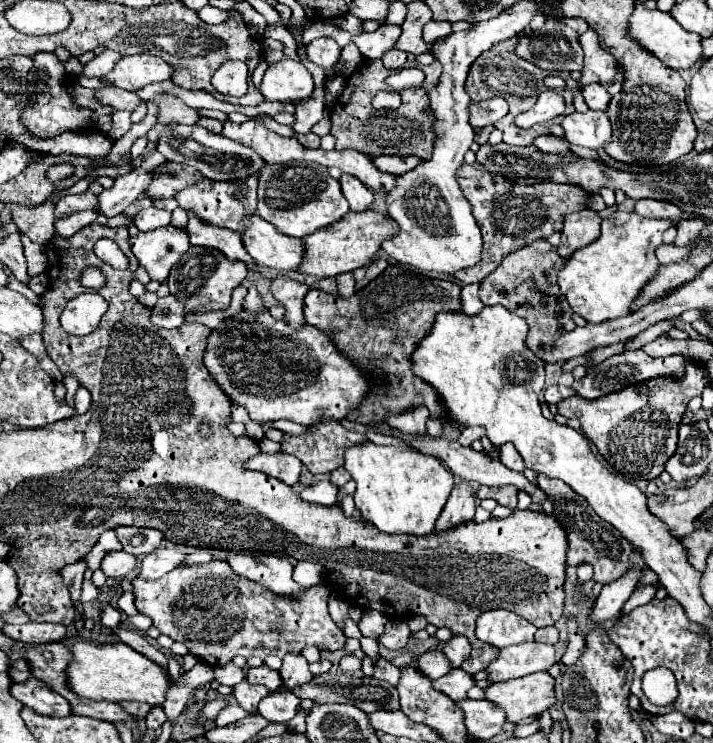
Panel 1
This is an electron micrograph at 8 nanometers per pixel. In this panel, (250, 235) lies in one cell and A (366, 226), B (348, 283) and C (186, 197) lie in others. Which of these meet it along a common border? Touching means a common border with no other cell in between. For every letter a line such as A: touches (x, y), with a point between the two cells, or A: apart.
A: touches (302, 254)
B: apart
C: touches (243, 221)

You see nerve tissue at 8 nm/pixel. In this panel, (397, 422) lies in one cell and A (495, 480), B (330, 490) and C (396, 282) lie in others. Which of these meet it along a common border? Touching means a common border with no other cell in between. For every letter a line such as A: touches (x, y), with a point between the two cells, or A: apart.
A: touches (416, 436)
B: apart
C: touches (408, 410)

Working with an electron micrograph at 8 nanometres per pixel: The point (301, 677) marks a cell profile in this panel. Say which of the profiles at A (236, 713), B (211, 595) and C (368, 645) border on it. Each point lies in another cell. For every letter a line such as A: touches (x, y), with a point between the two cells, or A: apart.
A: apart
B: touches (291, 654)
C: apart

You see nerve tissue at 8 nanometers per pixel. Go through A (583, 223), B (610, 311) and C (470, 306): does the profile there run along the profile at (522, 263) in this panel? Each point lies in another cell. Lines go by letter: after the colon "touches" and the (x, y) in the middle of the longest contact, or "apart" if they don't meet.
A: touches (558, 254)
B: touches (560, 290)
C: touches (478, 295)

